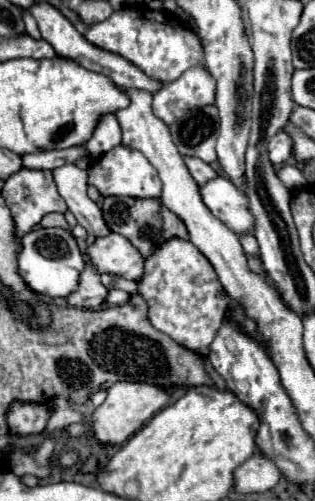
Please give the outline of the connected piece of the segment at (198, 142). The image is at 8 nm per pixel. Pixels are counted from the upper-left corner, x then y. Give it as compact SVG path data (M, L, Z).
M205 106L187 112L169 126L173 142L183 156L197 156L205 162L215 162L215 140L219 136L219 114L215 106Z

